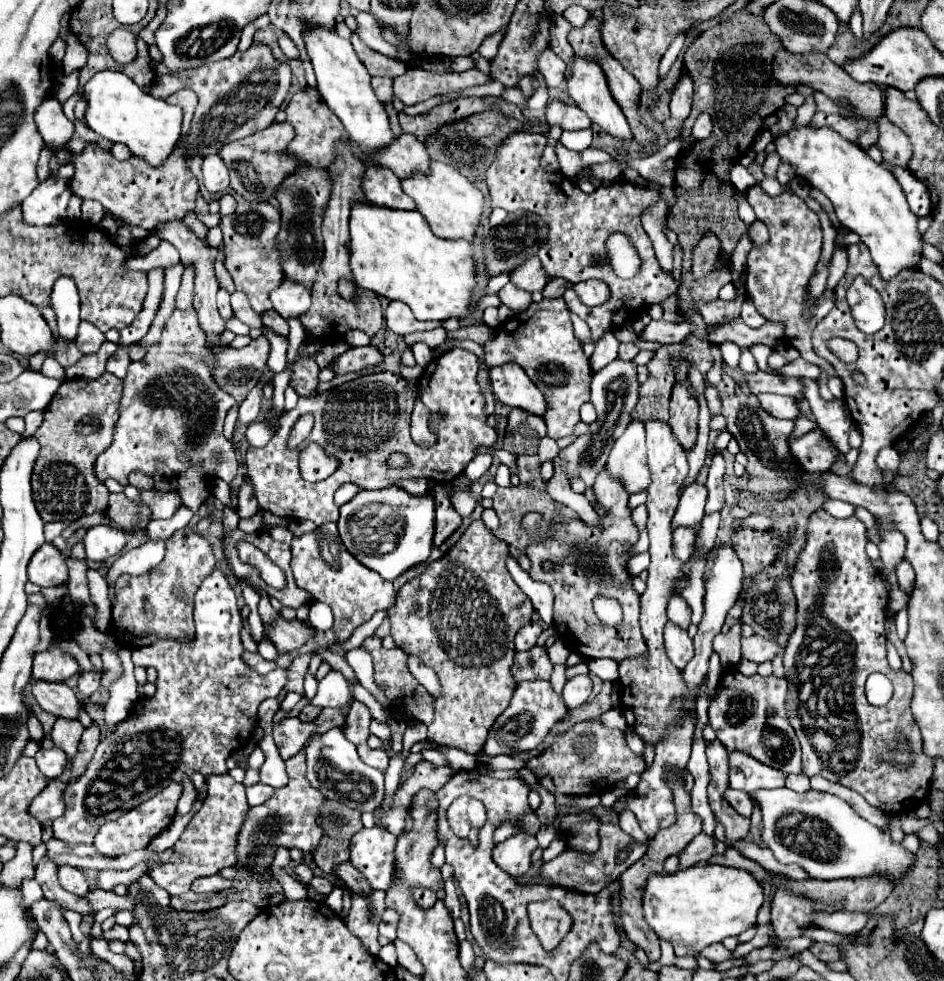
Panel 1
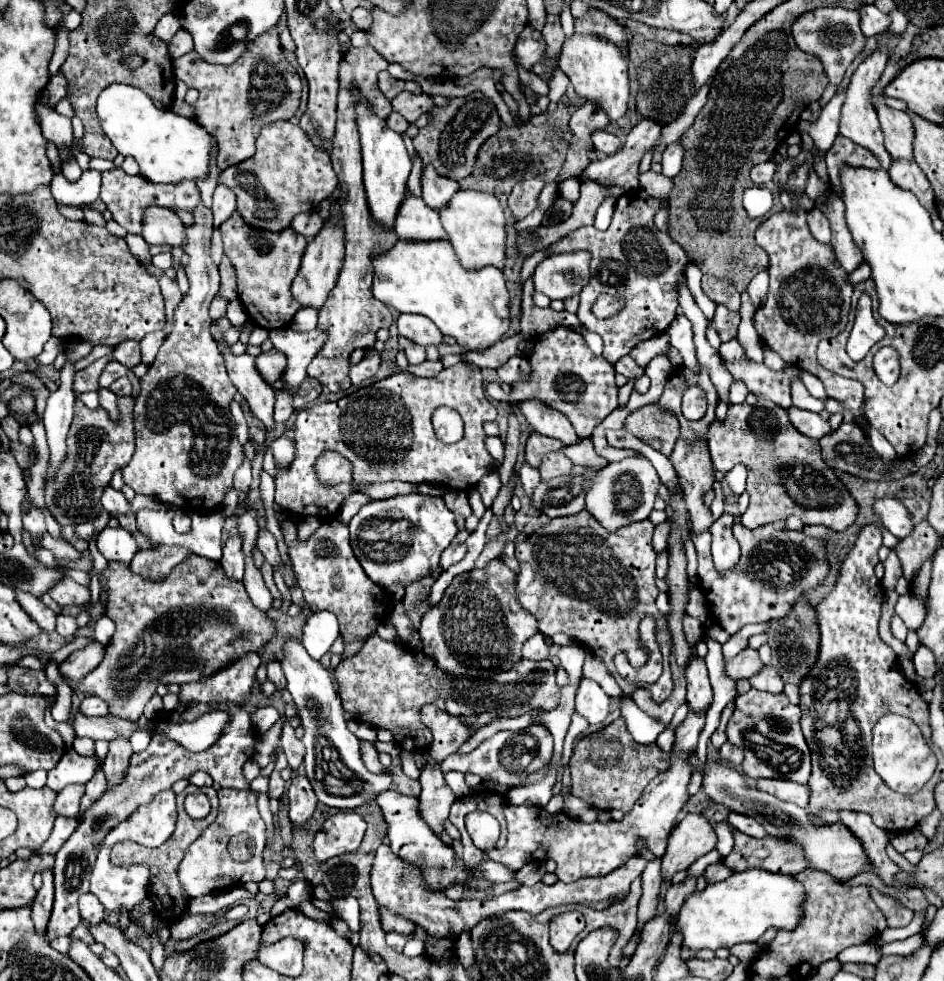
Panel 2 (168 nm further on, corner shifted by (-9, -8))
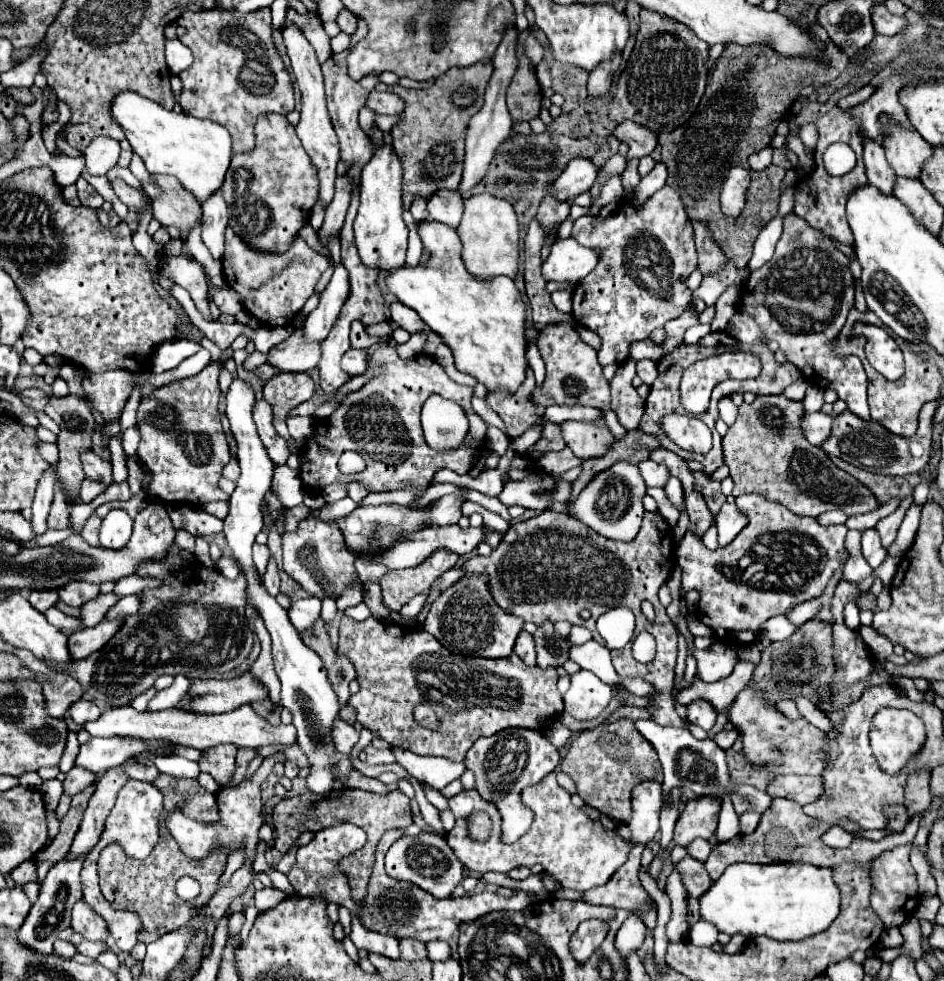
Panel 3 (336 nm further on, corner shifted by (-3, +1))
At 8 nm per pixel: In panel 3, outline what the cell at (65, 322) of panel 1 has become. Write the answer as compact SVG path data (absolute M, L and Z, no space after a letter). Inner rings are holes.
M46 470L44 478L40 480L40 486L36 490L36 498L34 498L34 504L32 504L32 530L34 530L34 536L42 536L48 526L46 526L46 520L48 520L48 512L50 512L50 506L52 506L52 488L54 488L54 476L50 470Z

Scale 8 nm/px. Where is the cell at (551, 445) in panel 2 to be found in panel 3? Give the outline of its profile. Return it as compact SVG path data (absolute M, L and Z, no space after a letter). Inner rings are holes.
M546 422L544 430L542 430L542 438L540 442L536 442L538 450L562 450L566 446L562 432L560 432L560 424L556 422Z

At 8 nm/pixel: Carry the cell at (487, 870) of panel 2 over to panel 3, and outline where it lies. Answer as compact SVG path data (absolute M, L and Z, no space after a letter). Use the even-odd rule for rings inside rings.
M422 832L420 836L404 836L400 842L394 842L386 854L386 872L388 876L396 880L408 880L420 886L422 890L430 892L436 898L448 898L454 888L462 882L464 866L456 862L456 856L452 854L448 842L434 834L434 832Z

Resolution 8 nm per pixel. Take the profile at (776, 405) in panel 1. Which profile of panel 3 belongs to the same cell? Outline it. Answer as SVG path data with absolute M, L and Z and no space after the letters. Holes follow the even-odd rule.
M806 412L806 416L802 418L802 430L808 438L808 442L816 448L820 448L826 438L830 436L832 430L832 416L824 414L824 412Z

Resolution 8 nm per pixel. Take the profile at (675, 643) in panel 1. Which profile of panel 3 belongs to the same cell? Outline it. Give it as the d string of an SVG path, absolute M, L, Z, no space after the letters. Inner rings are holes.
M696 700L688 706L688 720L708 732L716 722L716 710L714 706L710 706L710 702Z

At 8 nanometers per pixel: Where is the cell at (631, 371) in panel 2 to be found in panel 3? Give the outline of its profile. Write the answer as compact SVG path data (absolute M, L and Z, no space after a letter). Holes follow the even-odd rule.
M640 360L640 362L638 362L638 376L642 378L642 382L644 382L646 386L652 386L652 382L654 382L656 376L658 376L656 362L654 362L654 360Z

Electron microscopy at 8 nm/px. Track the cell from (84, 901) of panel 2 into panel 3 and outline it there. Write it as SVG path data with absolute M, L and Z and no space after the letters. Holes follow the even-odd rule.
M82 900L76 902L72 910L72 930L82 934L84 940L94 940L94 942L108 940L108 928L104 926L104 920L98 914L92 914L92 908Z

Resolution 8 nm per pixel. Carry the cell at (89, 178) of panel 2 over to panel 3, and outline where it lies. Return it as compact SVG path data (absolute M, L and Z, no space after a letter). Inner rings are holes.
M96 136L84 150L86 168L94 176L106 176L106 172L116 166L120 156L120 142L108 136Z

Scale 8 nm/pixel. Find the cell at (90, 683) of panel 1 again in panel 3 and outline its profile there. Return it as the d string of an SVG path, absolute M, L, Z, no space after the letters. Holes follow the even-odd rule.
M80 700L80 702L72 704L68 712L70 712L70 718L72 718L76 724L80 724L80 726L84 726L84 724L90 722L90 720L98 720L98 716L102 714L100 708L98 708L94 702L90 702L90 700Z

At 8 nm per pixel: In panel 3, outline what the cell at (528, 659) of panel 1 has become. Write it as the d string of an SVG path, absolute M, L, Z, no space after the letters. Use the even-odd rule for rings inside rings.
M348 616L340 620L338 654L346 654L352 660L360 684L360 692L350 696L350 706L358 712L358 722L370 732L378 732L380 738L384 738L392 748L404 748L422 756L444 756L454 762L462 762L470 746L480 736L492 736L506 728L530 728L546 732L550 728L550 720L554 720L556 714L564 712L562 694L556 688L556 670L524 666L516 654L500 660L454 654L448 648L440 646L440 642L422 628L408 632L404 634L404 628L386 624L372 616L364 622L356 622ZM418 704L432 706L438 716L436 728L424 728L416 722L414 708Z

